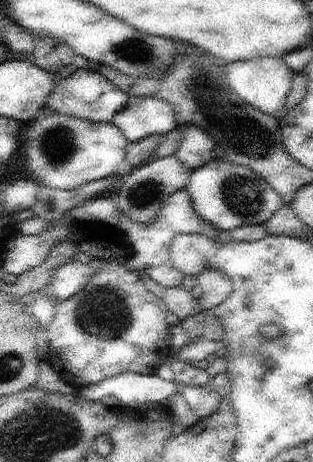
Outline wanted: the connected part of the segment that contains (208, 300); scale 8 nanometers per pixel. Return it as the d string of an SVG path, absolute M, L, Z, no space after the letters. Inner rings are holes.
M215 268L204 269L198 275L198 284L202 289L199 299L202 309L217 307L222 304L233 291L232 281L224 271Z

